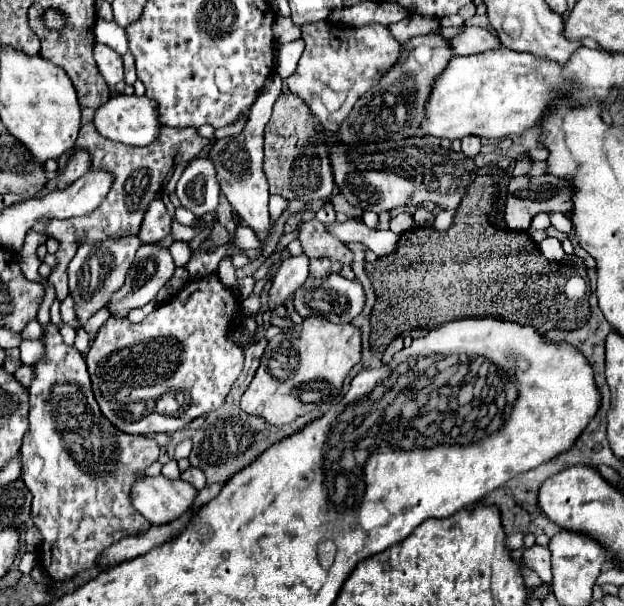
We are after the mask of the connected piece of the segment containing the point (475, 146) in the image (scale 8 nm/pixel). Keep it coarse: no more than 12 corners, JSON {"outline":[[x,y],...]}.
{"outline":[[475,135],[461,139],[467,157],[479,155],[481,139]]}

